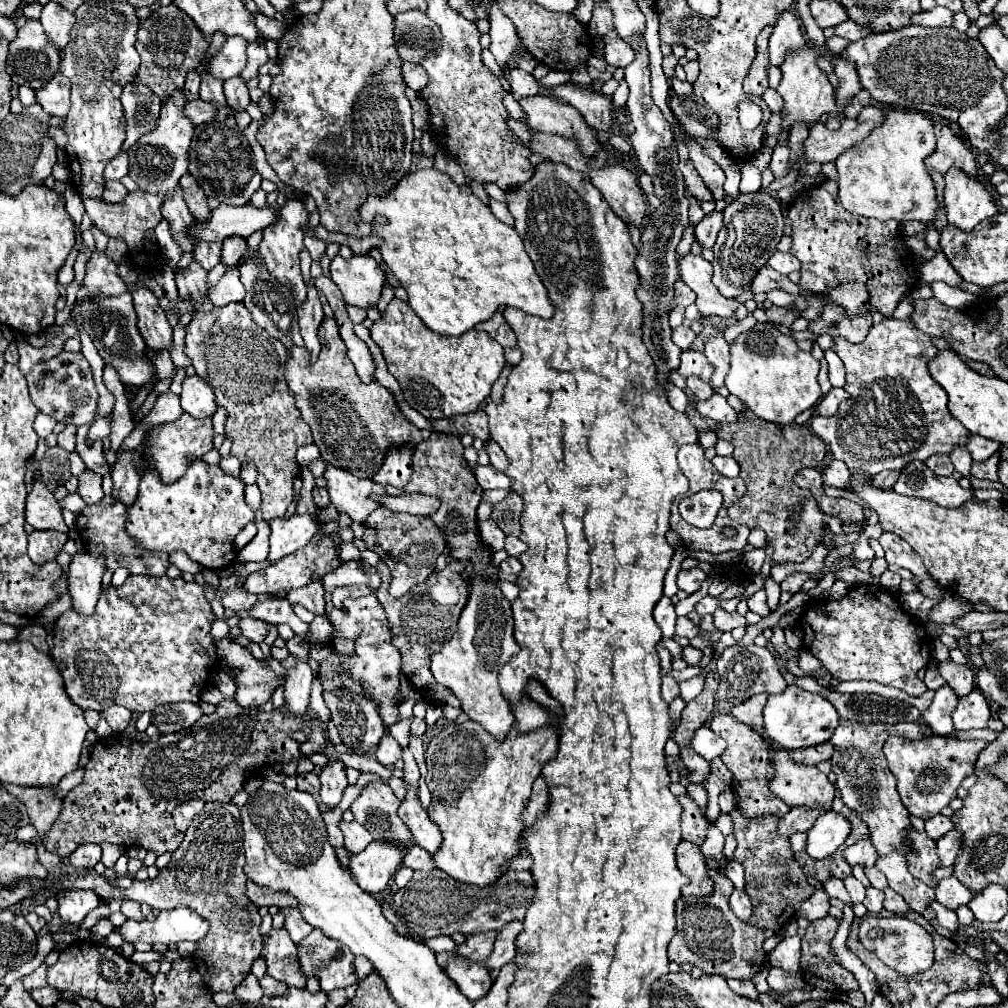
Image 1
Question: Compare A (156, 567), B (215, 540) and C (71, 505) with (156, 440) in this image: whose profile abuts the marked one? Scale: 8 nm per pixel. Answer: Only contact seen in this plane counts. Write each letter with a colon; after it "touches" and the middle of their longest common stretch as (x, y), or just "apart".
A: apart
B: touches (171, 482)
C: apart

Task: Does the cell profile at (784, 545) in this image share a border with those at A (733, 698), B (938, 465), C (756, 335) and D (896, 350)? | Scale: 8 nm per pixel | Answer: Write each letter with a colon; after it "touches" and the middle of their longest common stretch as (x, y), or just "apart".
A: apart
B: apart
C: touches (768, 420)
D: touches (820, 438)

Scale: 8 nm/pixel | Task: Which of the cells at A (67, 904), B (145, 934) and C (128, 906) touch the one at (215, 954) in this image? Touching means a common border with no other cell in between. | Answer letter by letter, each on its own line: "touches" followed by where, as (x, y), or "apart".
A: touches (84, 888)
B: touches (196, 912)
C: touches (132, 898)

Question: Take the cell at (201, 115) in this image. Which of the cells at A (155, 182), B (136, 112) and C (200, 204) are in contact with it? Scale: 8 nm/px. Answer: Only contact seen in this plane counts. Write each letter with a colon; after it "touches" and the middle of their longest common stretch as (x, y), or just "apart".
A: touches (185, 116)
B: apart
C: apart

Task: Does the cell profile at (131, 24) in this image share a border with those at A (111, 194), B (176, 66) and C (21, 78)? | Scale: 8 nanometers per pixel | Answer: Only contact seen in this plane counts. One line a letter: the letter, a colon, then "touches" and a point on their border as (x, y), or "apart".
A: touches (103, 189)
B: touches (137, 52)
C: touches (60, 62)

